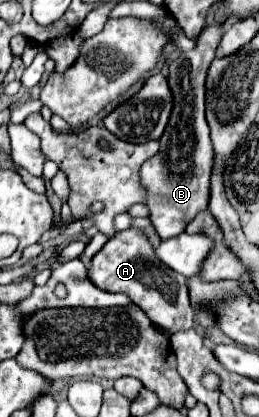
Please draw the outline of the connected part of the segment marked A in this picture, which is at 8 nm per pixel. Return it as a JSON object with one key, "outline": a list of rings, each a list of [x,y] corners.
{"outline":[[[141,229],[119,231],[115,237],[111,237],[105,247],[91,259],[89,279],[105,291],[125,293],[147,313],[153,325],[157,325],[165,333],[179,333],[195,327],[187,279],[157,261],[153,245]]]}

